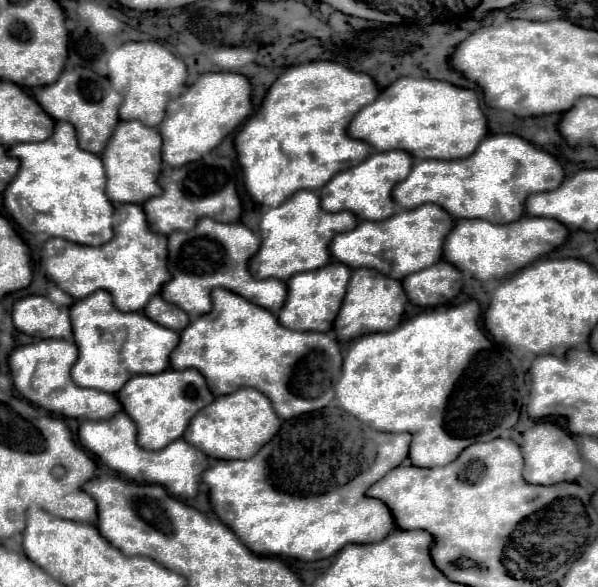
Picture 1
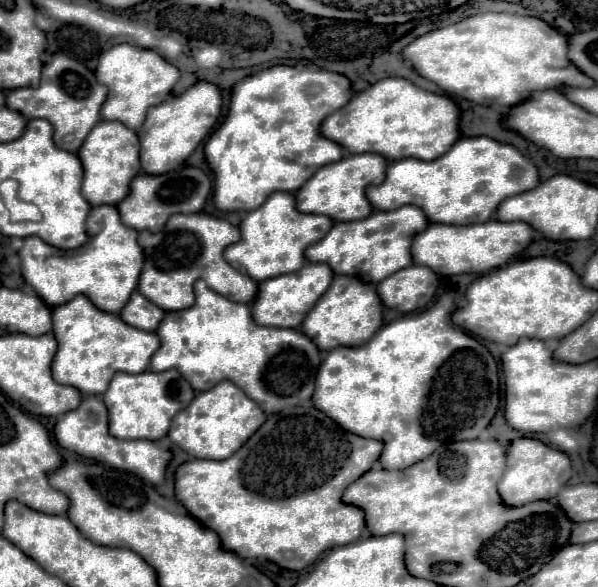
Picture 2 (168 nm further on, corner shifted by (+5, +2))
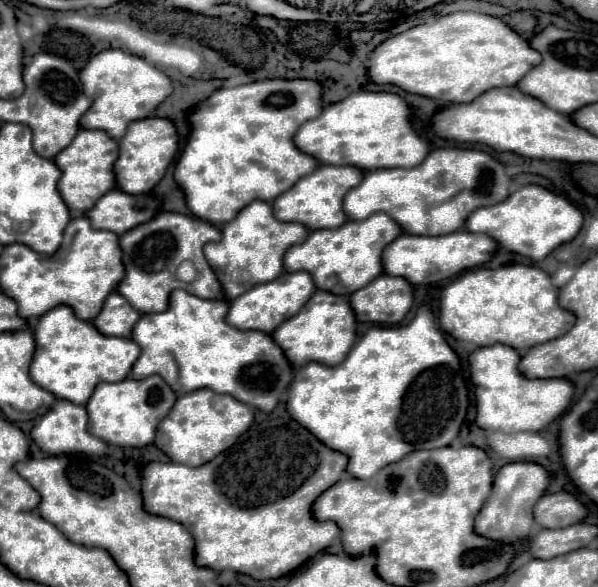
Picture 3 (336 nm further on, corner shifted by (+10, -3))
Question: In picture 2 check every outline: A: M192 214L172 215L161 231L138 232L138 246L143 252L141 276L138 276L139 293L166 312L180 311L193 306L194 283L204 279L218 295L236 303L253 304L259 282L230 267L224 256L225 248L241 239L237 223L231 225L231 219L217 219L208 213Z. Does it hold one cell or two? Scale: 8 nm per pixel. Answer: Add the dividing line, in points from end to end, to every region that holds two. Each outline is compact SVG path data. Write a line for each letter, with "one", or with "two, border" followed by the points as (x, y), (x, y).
A: one

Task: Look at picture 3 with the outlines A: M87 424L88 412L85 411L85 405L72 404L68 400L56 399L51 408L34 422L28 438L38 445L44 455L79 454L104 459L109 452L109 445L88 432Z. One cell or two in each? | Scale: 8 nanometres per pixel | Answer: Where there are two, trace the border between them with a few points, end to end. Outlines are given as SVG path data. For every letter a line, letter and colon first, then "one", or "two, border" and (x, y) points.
A: one

